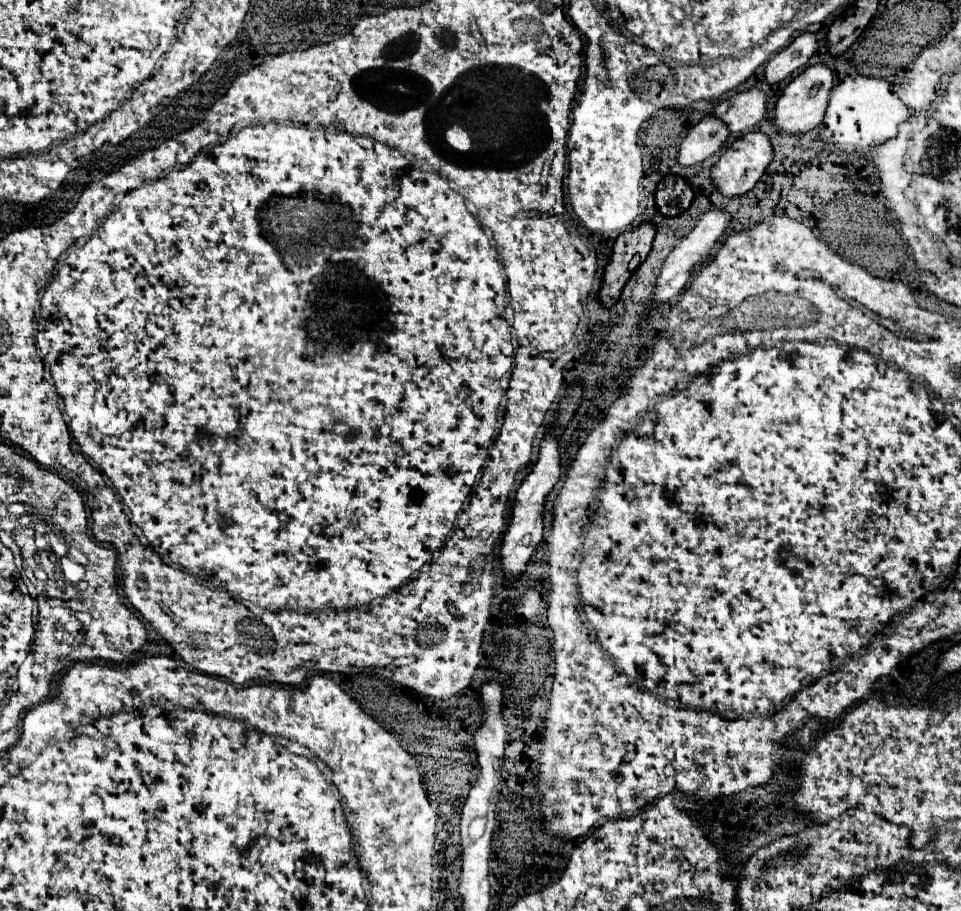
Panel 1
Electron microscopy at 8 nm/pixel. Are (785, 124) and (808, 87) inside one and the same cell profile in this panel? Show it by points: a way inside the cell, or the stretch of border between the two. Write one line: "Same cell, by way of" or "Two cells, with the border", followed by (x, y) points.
Same cell, by way of (799, 109)

